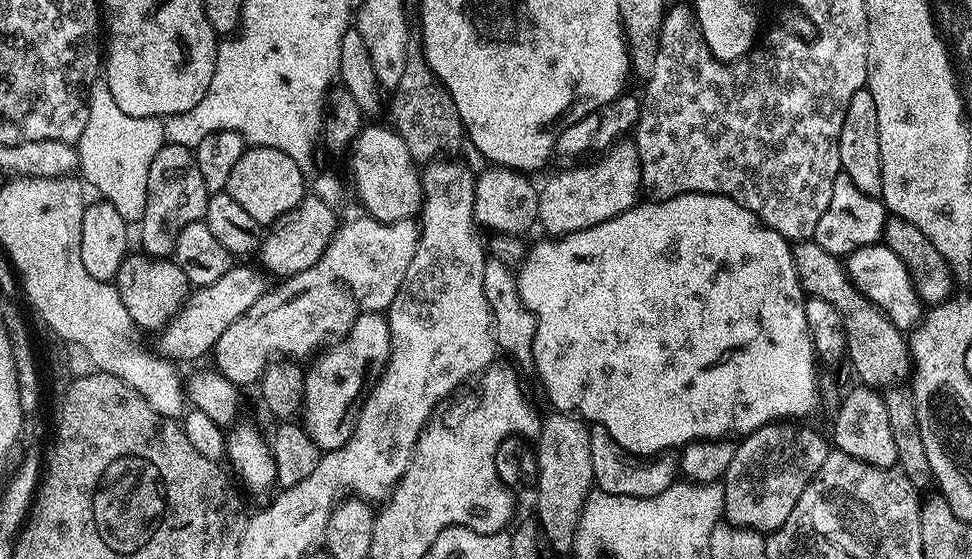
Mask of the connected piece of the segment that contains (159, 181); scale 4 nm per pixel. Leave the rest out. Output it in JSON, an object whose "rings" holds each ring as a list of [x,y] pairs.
{"rings":[[[165,142],[162,150],[154,154],[154,162],[150,162],[150,174],[146,174],[146,210],[138,222],[140,244],[144,247],[141,249],[149,256],[171,257],[180,231],[204,219],[209,195],[198,171],[195,151]]]}

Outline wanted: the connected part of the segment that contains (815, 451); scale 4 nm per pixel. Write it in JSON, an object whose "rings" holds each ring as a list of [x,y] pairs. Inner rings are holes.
{"rings":[[[773,422],[747,433],[737,443],[734,462],[726,470],[724,486],[724,516],[739,528],[752,528],[767,534],[790,518],[790,510],[798,506],[802,490],[822,470],[830,451],[827,435],[812,428],[799,428],[796,422]]]}

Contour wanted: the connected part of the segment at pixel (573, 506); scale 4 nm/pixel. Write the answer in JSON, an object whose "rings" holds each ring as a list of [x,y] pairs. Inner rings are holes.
{"rings":[[[552,412],[545,415],[540,424],[540,432],[536,437],[534,451],[538,458],[538,516],[543,531],[555,534],[556,537],[569,541],[575,533],[576,524],[580,520],[580,512],[584,500],[592,491],[593,456],[590,454],[590,426],[575,414]]]}

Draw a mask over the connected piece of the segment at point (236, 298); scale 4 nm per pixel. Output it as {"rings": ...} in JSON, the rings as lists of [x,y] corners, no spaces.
{"rings":[[[234,266],[222,274],[218,282],[197,287],[177,310],[175,318],[168,321],[167,327],[159,333],[160,348],[164,351],[161,353],[173,362],[196,360],[207,352],[209,355],[215,349],[218,338],[222,338],[226,326],[230,326],[230,322],[238,322],[238,318],[242,318],[242,314],[246,314],[246,310],[250,310],[258,298],[262,298],[266,290],[265,277],[257,272]]]}

